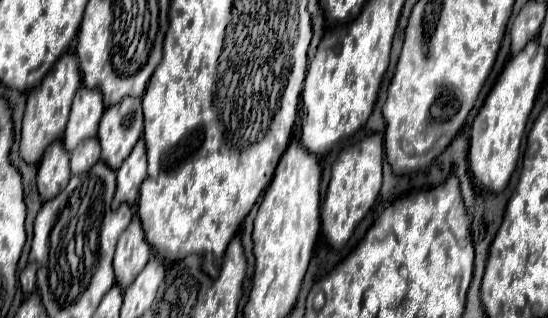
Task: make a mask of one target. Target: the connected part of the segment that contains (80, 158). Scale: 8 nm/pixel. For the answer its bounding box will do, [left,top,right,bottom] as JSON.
[70,138,100,174]

